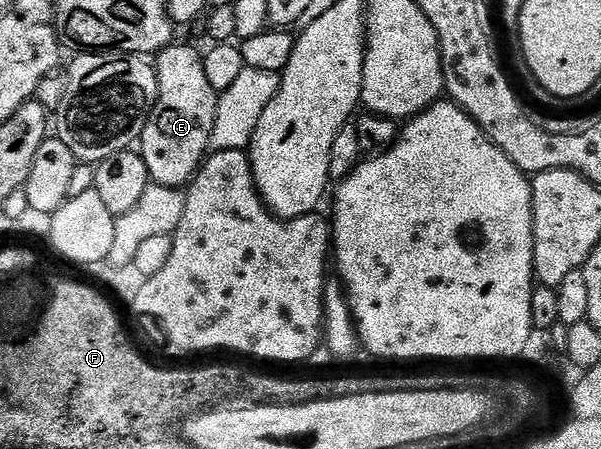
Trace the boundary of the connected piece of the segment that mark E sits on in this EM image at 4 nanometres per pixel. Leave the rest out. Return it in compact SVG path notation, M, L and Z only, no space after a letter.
M178 44L164 48L154 61L159 97L141 137L141 155L154 183L182 189L191 183L191 177L199 171L211 148L217 103L214 99L207 100L209 89L201 52Z

